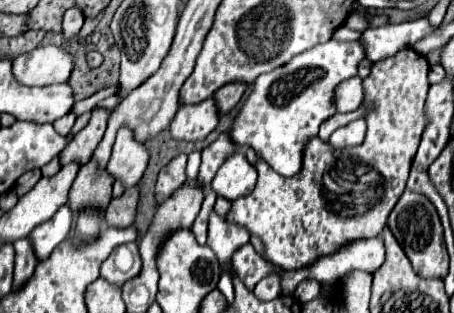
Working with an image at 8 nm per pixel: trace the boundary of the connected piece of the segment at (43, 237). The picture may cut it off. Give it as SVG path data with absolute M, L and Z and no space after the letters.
M64 205L56 211L56 215L52 219L38 225L28 235L28 239L32 243L32 251L38 261L46 259L68 237L70 225L72 225L72 211L68 205Z

